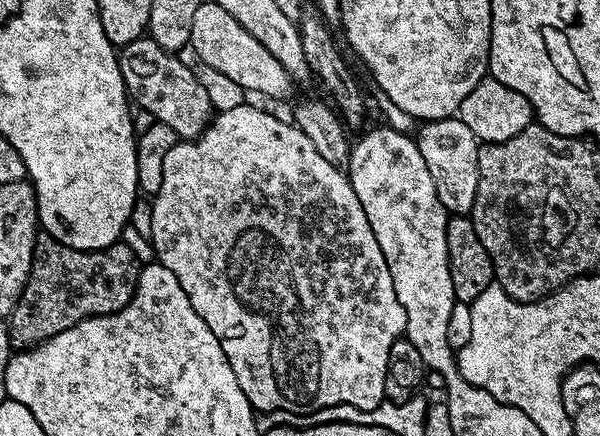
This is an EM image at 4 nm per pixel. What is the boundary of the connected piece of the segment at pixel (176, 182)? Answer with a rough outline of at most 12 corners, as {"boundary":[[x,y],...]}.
{"boundary":[[251,104],[148,237],[255,411],[383,405],[404,308],[349,177]]}

